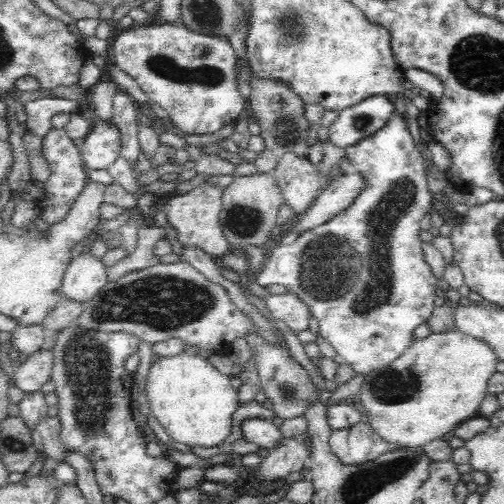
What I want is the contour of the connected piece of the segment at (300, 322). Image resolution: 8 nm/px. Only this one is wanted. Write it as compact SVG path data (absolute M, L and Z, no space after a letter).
M284 292L265 299L268 310L277 321L282 321L296 336L310 330L312 312L296 295Z

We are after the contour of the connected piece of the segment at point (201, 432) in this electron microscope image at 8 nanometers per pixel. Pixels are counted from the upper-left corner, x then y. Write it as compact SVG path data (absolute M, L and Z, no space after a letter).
M183 351L170 358L154 358L144 391L152 416L175 443L191 447L212 448L227 442L234 432L232 417L239 407L237 390L232 386L229 376L221 374L214 366L208 364L205 358Z

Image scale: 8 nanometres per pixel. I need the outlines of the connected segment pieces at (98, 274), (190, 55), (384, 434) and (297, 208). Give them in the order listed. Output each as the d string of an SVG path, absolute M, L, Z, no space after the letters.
M90 253L74 257L66 269L61 295L69 302L86 304L108 282L102 261Z
M181 22L132 26L114 38L110 56L136 80L149 100L156 102L156 107L166 111L180 128L181 135L218 132L238 120L245 106L237 83L237 56L226 36L202 34L199 30L190 30Z
M459 331L433 333L428 338L416 339L413 346L389 366L364 375L364 383L356 394L364 407L362 421L372 429L376 439L379 437L380 441L388 444L389 449L423 448L478 414L479 406L487 395L488 378L496 372L498 361L487 343Z
M285 152L271 175L282 191L284 202L297 214L304 212L323 188L320 172L306 156Z

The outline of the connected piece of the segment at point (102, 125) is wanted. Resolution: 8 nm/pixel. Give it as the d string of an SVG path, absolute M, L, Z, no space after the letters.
M97 118L85 136L82 160L86 171L107 169L120 157L122 132L111 120Z

